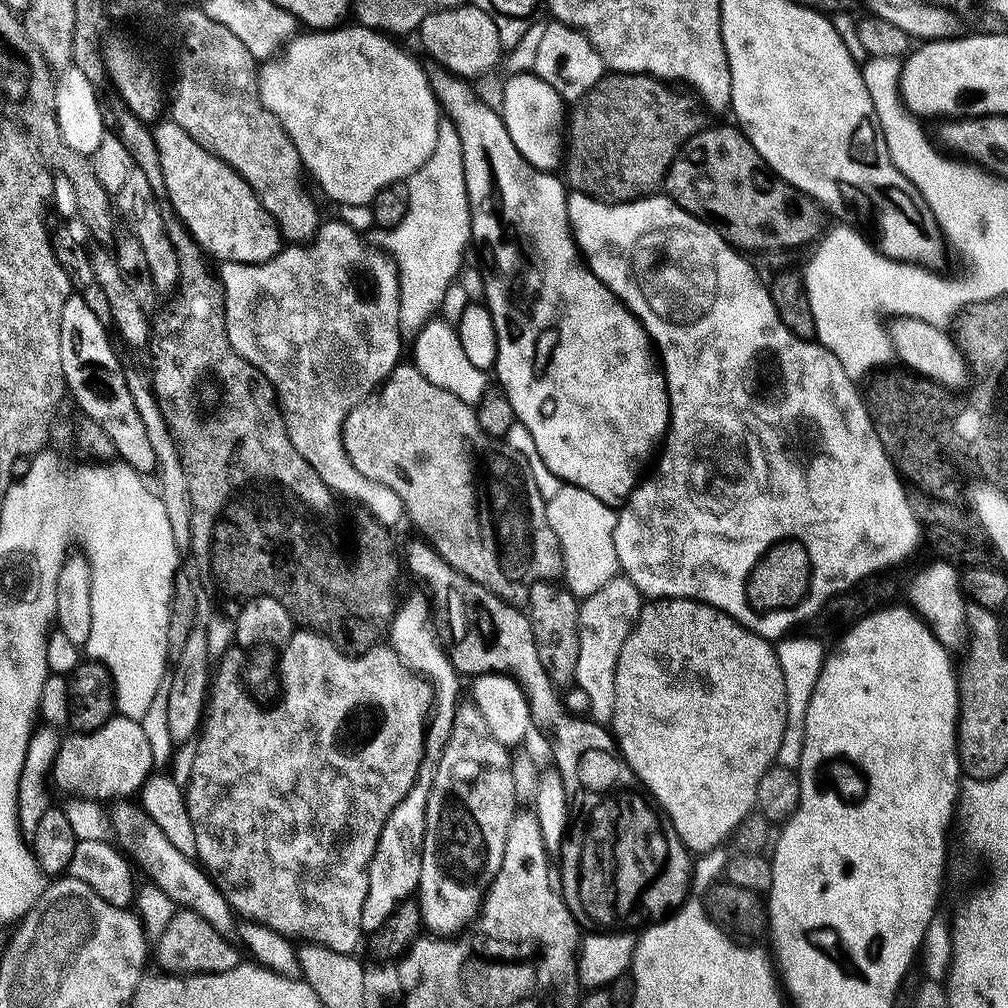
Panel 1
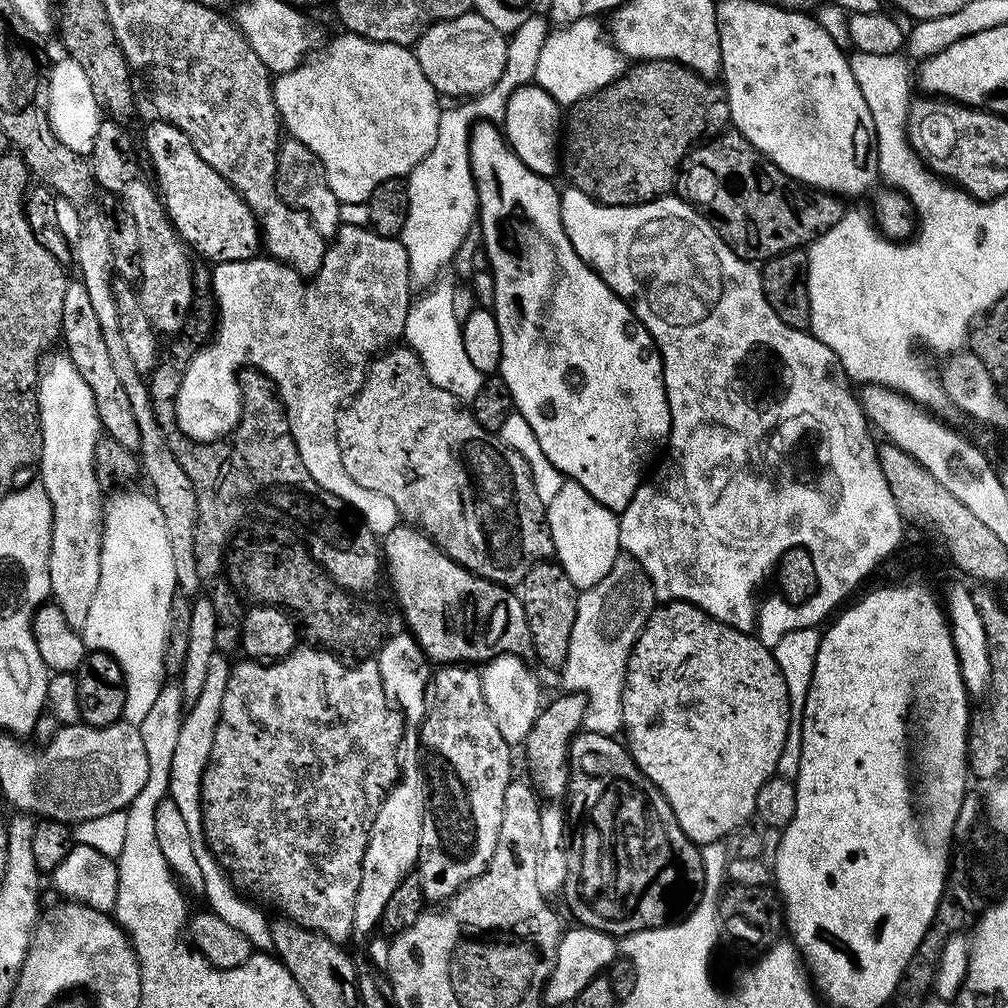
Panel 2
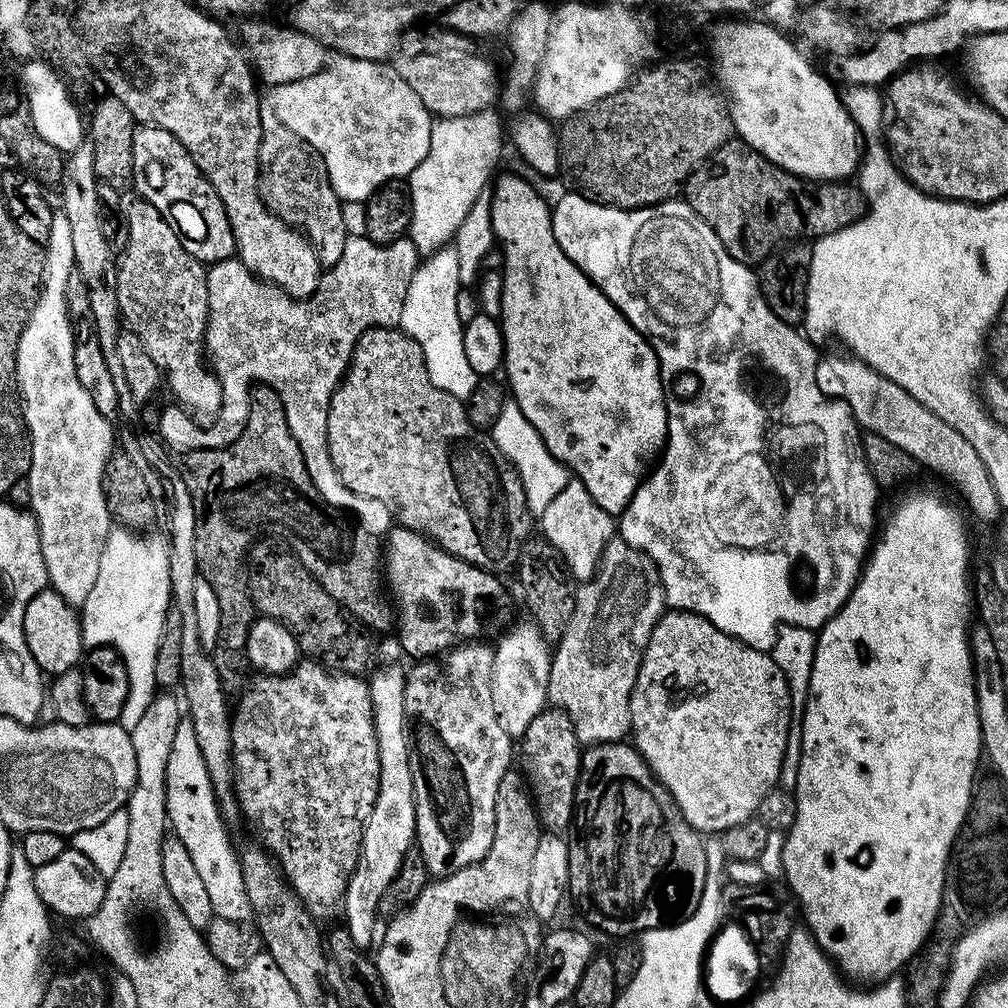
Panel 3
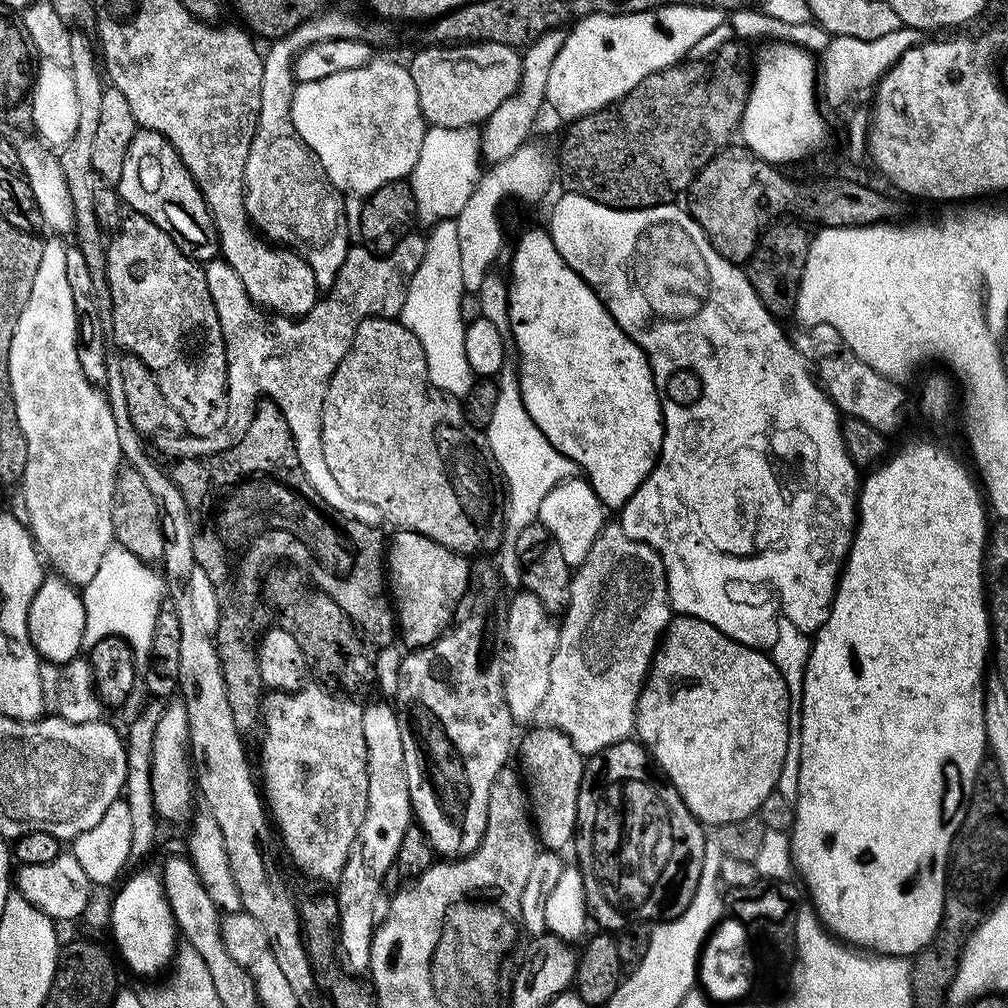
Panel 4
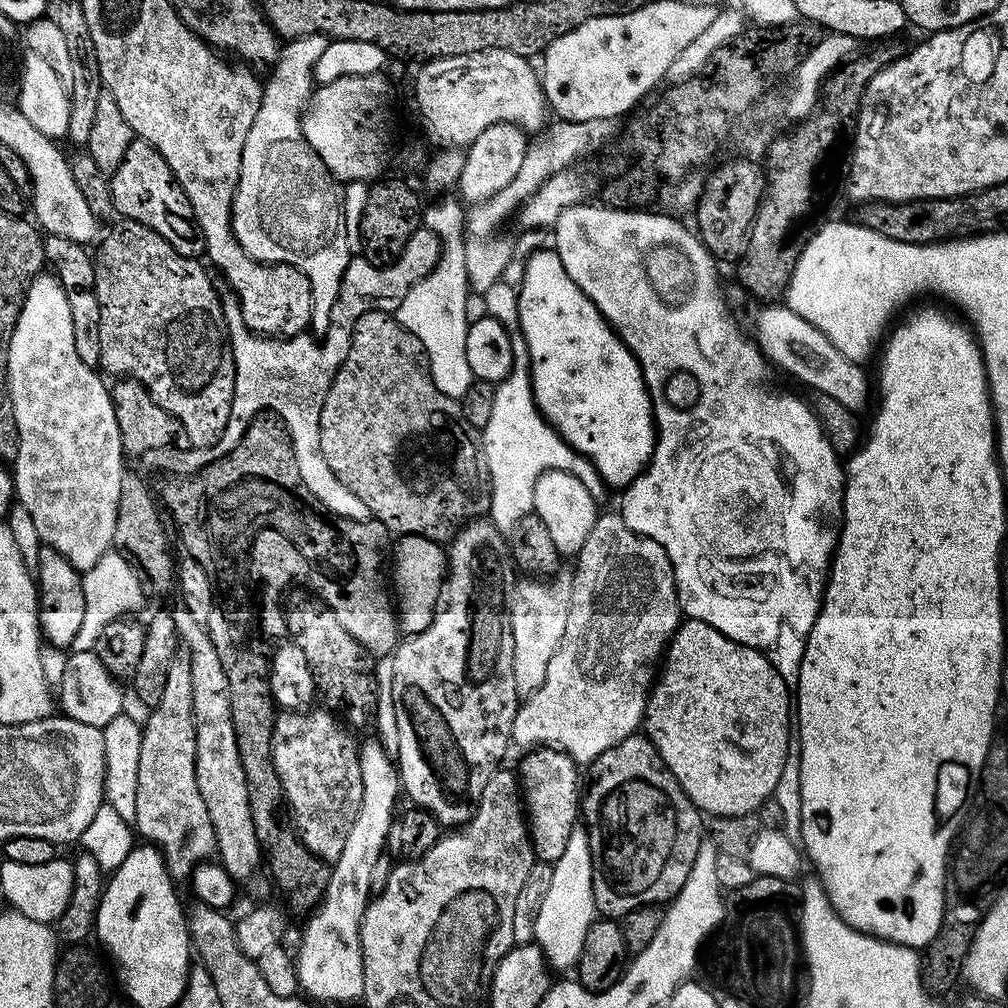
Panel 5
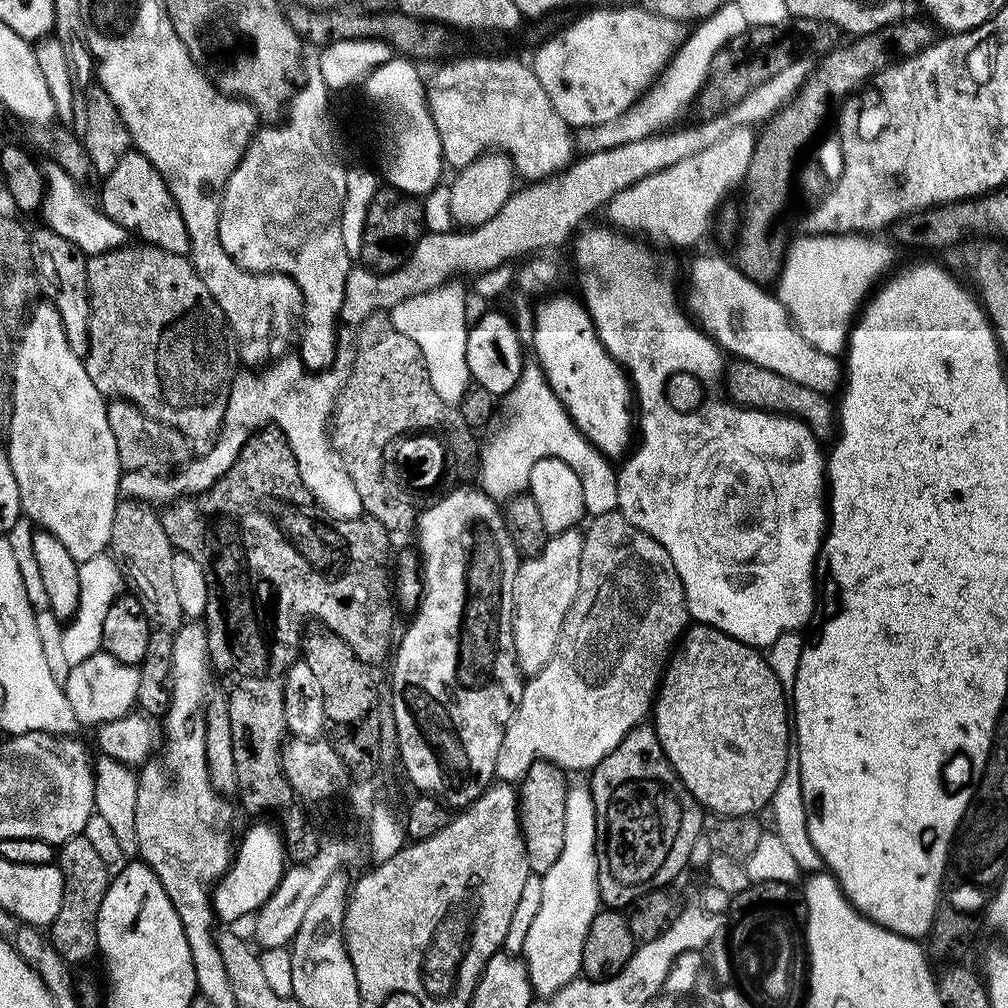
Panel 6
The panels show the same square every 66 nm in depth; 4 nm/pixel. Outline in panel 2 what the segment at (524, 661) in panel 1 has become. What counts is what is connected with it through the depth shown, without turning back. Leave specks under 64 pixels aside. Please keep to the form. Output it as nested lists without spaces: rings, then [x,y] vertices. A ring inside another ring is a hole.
[[[398,526],[390,530],[390,534],[383,537],[383,563],[393,575],[395,583],[391,586],[391,590],[394,593],[395,603],[397,605],[400,603],[400,608],[404,611],[404,620],[408,623],[407,631],[411,633],[418,647],[433,665],[480,666],[496,656],[511,654],[524,658],[532,652],[530,626],[526,626],[526,610],[519,595],[511,587],[495,584],[486,578],[476,576],[458,562],[454,562],[419,528]],[[490,608],[494,608],[494,612],[492,612],[492,628],[488,634]],[[472,610],[482,610],[482,616],[484,616],[484,620],[476,626],[472,626]],[[462,614],[466,614],[464,618],[468,618],[468,626],[462,626]]]

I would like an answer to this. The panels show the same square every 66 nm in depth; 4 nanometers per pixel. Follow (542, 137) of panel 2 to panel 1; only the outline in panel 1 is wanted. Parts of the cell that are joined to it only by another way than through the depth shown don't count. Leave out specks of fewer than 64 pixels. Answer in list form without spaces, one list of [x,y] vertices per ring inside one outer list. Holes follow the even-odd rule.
[[[533,71],[509,75],[503,83],[504,93],[498,111],[504,117],[510,142],[518,146],[518,154],[522,154],[530,166],[544,172],[559,169],[566,151],[566,101],[550,82],[542,82]]]

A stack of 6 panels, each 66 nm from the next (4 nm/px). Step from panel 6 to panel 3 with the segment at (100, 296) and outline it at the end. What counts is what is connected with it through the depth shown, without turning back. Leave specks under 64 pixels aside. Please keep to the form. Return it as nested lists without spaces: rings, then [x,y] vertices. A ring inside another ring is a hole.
[[[121,191],[119,212],[128,234],[128,241],[122,245],[121,252],[124,253],[119,253],[116,265],[120,319],[138,337],[142,346],[146,346],[146,354],[154,358],[166,381],[166,388],[176,395],[175,403],[187,409],[193,420],[207,426],[220,412],[222,388],[215,372],[206,363],[204,336],[208,330],[208,273],[205,265],[188,253],[170,222],[166,222],[166,218],[162,218],[147,197],[139,192]]]

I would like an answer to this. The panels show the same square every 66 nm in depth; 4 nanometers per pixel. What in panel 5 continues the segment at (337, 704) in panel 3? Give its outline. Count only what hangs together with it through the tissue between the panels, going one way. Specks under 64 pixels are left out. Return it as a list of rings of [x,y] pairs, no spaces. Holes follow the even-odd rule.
[[[284,710],[277,715],[272,757],[300,841],[319,860],[335,862],[342,854],[342,846],[346,846],[346,834],[350,834],[350,826],[354,826],[354,818],[358,818],[362,806],[362,773],[353,733],[331,711],[316,711]]]

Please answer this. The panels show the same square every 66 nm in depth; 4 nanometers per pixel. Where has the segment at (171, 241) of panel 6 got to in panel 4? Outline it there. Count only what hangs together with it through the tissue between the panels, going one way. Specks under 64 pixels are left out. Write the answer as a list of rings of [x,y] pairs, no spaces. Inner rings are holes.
[[[140,128],[136,131],[130,142],[130,150],[126,150],[122,178],[114,187],[127,207],[138,214],[149,216],[154,226],[169,232],[178,250],[182,250],[182,254],[197,262],[217,259],[222,242],[216,237],[216,227],[204,201],[204,195],[200,193],[200,188],[181,162],[172,143],[162,134],[149,128]],[[152,164],[156,167],[156,189],[153,192]]]

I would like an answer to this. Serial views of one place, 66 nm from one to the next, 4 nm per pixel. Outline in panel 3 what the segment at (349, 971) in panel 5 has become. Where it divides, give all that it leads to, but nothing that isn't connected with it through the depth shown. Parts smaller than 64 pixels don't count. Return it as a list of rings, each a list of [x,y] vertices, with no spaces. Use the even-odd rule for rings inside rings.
[[[398,664],[377,667],[369,679],[372,721],[375,724],[379,750],[378,798],[364,827],[360,857],[356,859],[356,869],[348,879],[342,909],[342,917],[344,916],[345,920],[343,923],[350,938],[354,938],[354,942],[361,950],[369,947],[374,920],[381,911],[380,903],[383,902],[384,895],[389,895],[394,874],[398,874],[402,858],[413,851],[416,839],[416,795],[413,774],[409,766],[410,742],[409,739],[408,742],[405,739],[408,730],[405,714],[406,680],[405,667]]]

